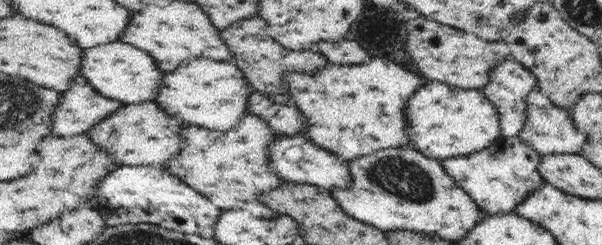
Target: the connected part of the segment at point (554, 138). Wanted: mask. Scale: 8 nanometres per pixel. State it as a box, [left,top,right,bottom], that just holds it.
[519,88,581,155]

